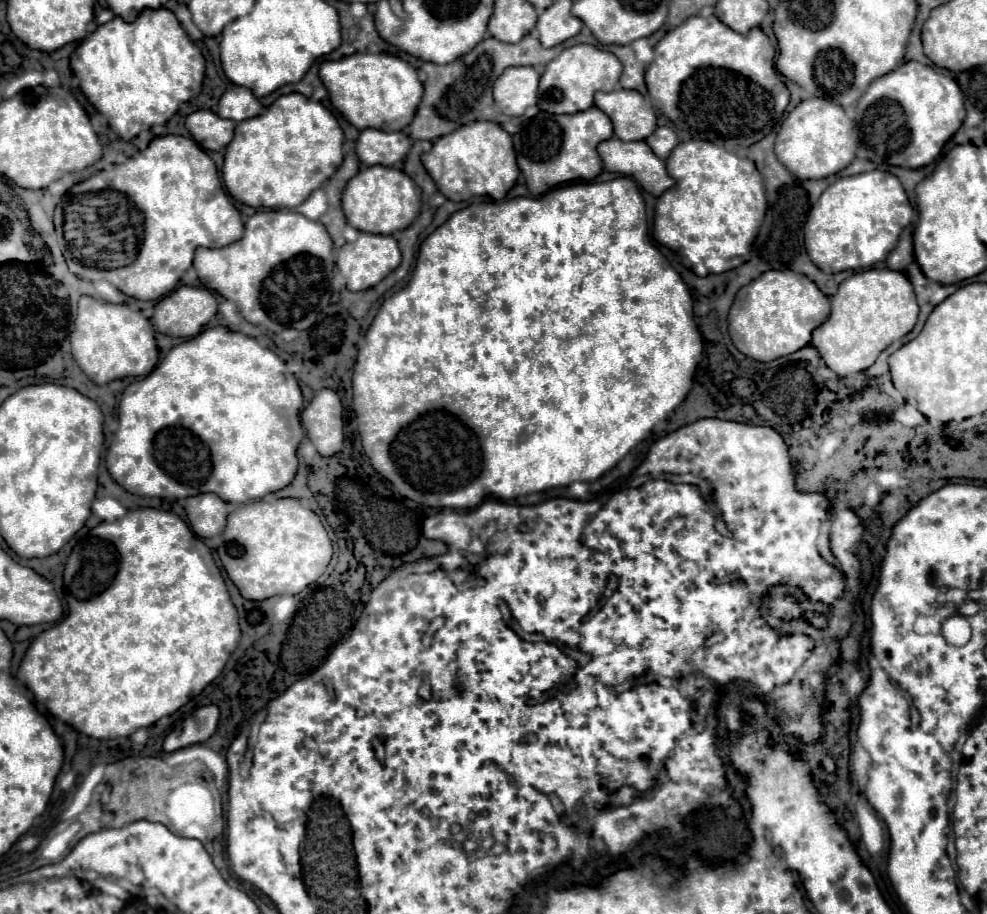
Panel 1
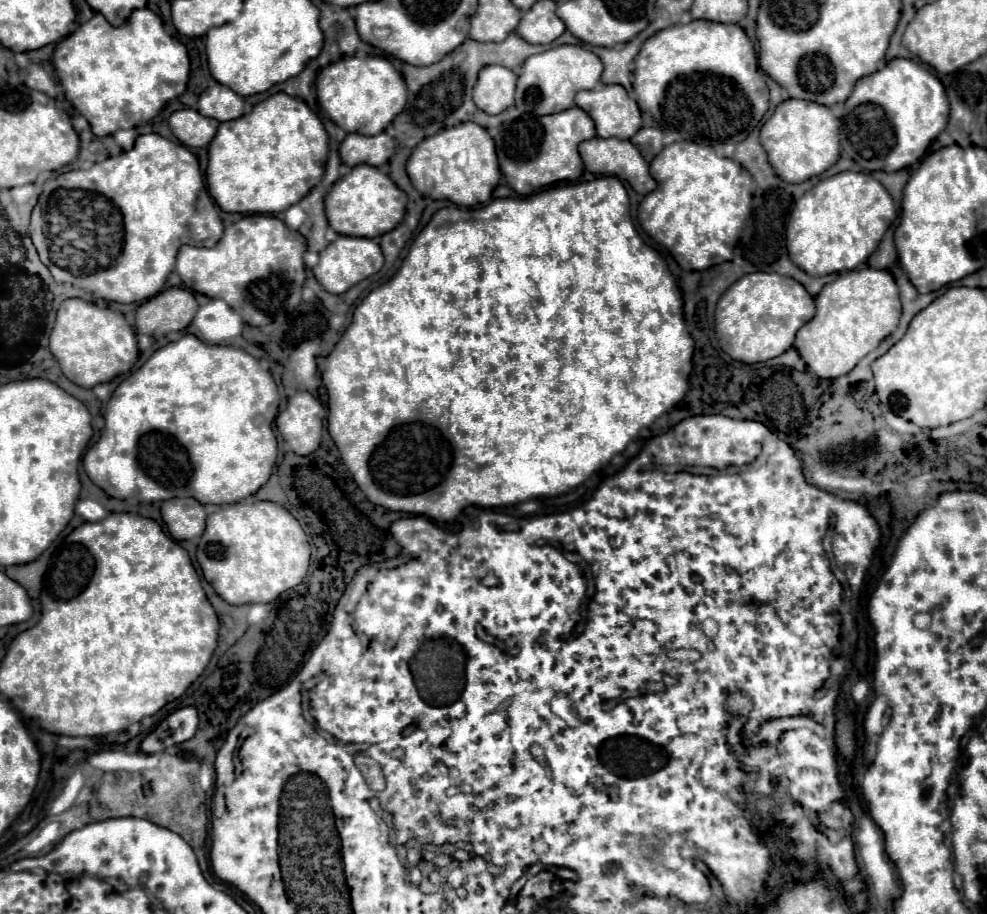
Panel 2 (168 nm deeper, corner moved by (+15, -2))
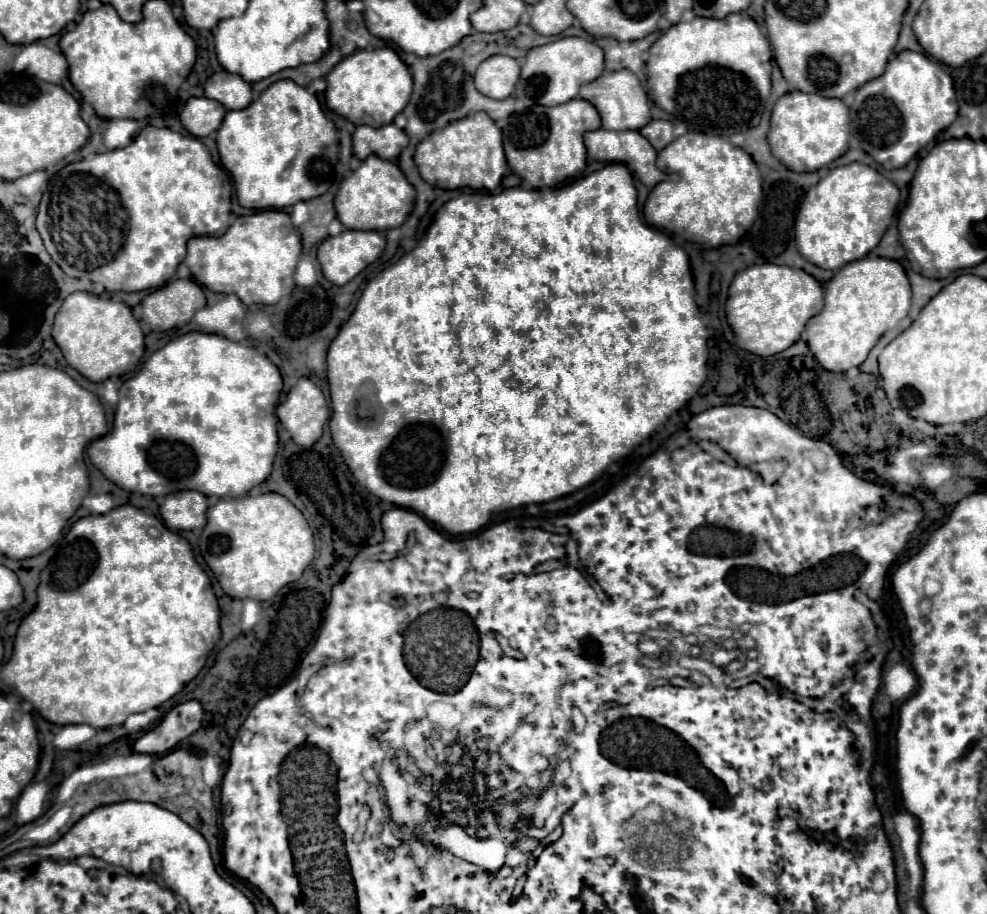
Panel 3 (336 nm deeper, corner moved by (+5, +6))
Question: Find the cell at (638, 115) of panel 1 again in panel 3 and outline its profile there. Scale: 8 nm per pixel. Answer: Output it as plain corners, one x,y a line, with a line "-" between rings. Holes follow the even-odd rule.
630,70
602,74
598,80
584,84
580,96
596,106
602,116
604,130
640,130
642,126
646,126
646,122
650,122
648,96
640,86
640,80

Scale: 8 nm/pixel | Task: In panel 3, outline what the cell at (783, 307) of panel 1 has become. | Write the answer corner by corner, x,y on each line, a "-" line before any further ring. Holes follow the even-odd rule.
766,262
736,274
726,300
726,320
742,350
756,356
772,356
790,348
800,338
804,324
818,314
822,306
824,290
814,276
798,268

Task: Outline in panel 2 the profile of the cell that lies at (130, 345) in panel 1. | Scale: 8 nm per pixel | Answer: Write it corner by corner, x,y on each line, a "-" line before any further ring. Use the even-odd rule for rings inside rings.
68,298
58,308
50,334
50,352
58,360
64,376
82,388
92,388
130,372
138,358
136,334
124,314
110,308
98,308
94,302
80,298

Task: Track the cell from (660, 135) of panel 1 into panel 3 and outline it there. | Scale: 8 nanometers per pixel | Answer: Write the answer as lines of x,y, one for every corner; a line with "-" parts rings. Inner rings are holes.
650,120
640,134
654,146
654,150
662,150
666,148
672,140
674,140
674,126
668,120

